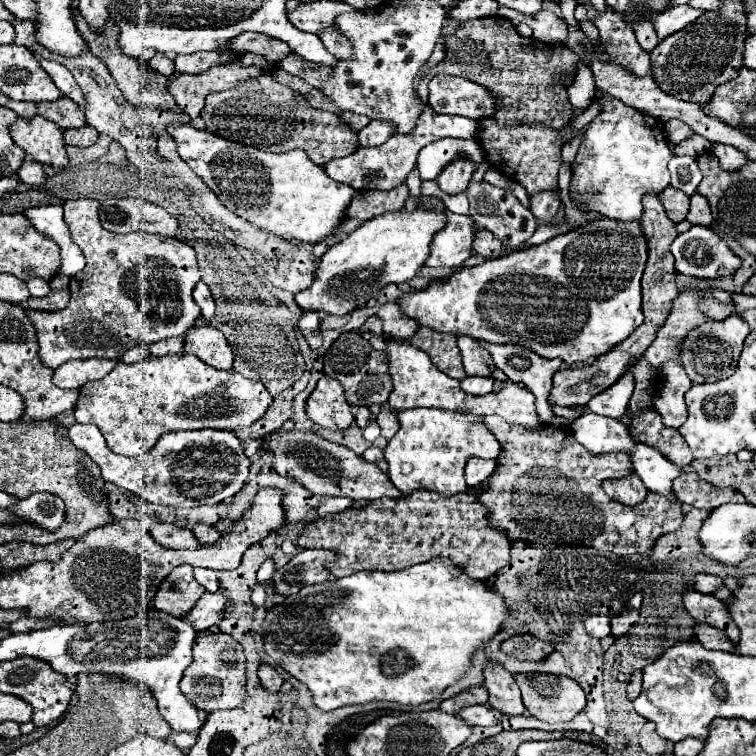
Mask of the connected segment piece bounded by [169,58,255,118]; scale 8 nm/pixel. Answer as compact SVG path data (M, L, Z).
M235 58L231 64L219 64L209 68L201 74L181 74L169 80L169 90L179 104L179 108L189 114L191 118L197 118L205 96L211 92L223 92L229 90L245 80L249 80L255 74L241 74L241 60Z

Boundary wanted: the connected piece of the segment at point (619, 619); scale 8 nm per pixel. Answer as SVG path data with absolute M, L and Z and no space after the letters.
M623 610L619 616L611 618L611 636L613 640L619 640L619 636L623 636L639 618L639 612L635 610Z

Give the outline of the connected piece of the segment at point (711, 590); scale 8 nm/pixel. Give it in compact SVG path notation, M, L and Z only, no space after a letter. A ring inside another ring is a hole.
M699 574L695 578L695 588L697 592L703 592L703 594L715 594L715 590L723 588L723 580L717 578L717 576L711 576L711 574Z

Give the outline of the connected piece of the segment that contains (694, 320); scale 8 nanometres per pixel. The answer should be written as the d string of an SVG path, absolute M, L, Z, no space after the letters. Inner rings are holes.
M689 288L689 290L679 292L679 296L673 300L671 312L669 312L665 324L659 328L653 344L651 344L651 346L645 350L645 354L643 354L643 358L651 364L651 368L653 368L657 374L663 370L663 366L665 366L667 360L671 360L671 358L677 360L679 366L683 366L683 362L681 362L681 350L683 350L681 346L683 346L683 340L687 338L687 334L689 334L693 328L699 328L701 324L705 324L705 322L709 320L709 318L701 312L701 308L699 308L701 300L707 300L707 298L713 298L713 300L717 300L717 302L721 302L721 304L733 304L733 294L727 292L727 290L719 290L719 288L709 288L709 290Z

